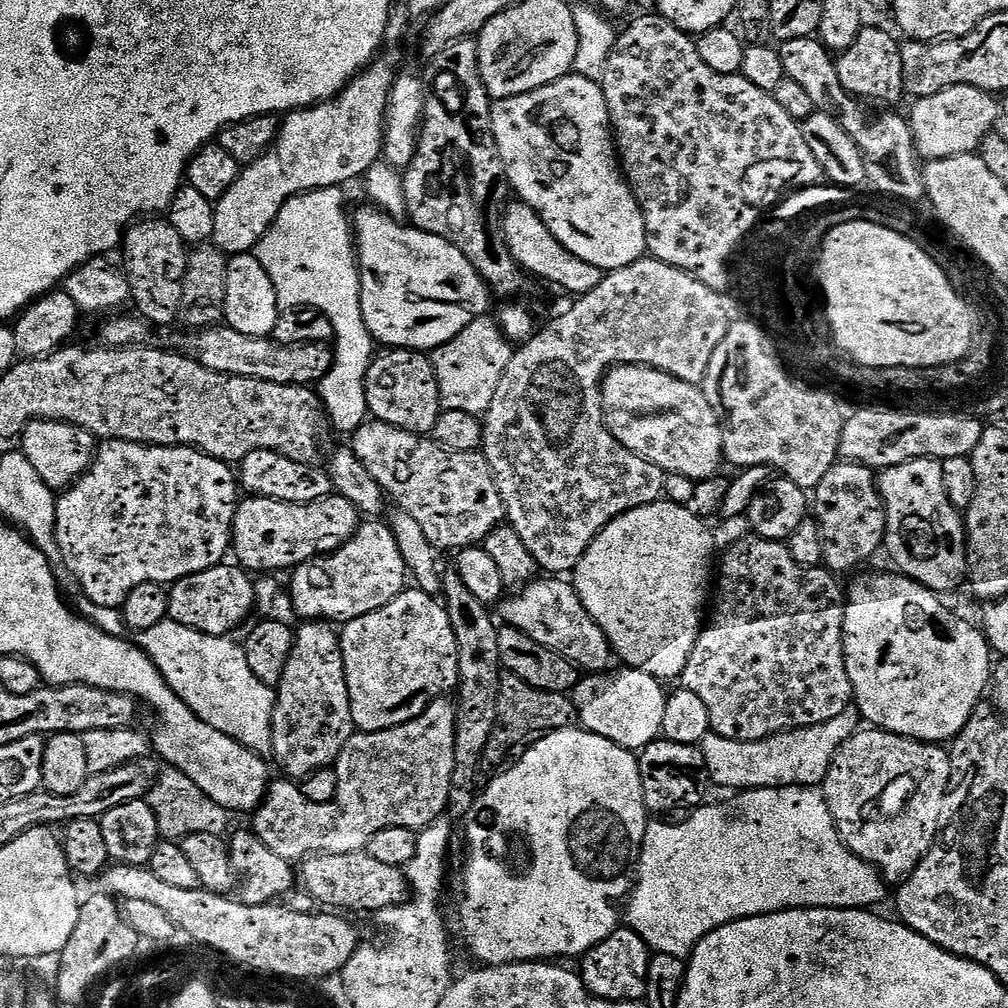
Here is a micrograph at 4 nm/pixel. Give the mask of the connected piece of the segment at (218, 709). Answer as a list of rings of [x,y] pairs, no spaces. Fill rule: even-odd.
[[[174,619],[158,622],[150,630],[139,633],[140,649],[158,666],[169,686],[214,730],[222,730],[242,746],[265,758],[272,755],[272,715],[276,692],[254,678],[250,662],[246,662],[243,643],[226,636],[202,634]]]

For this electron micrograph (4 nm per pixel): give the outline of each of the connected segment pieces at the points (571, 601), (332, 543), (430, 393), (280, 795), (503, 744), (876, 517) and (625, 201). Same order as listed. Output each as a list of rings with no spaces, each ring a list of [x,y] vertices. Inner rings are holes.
[[[544,578],[548,580],[533,579],[523,585],[511,596],[505,595],[499,601],[499,619],[507,627],[522,630],[534,642],[562,654],[570,663],[588,674],[603,674],[609,671],[611,660],[614,660],[612,645],[609,644],[602,626],[590,618],[582,598],[576,592],[575,583],[564,578]]]
[[[333,494],[309,504],[254,495],[244,499],[236,506],[231,551],[234,556],[236,552],[235,563],[252,574],[276,574],[272,572],[280,572],[283,568],[295,570],[318,556],[337,552],[355,536],[362,523],[362,514],[345,496]]]
[[[397,348],[377,355],[367,376],[367,404],[369,413],[395,428],[417,434],[431,433],[438,422],[442,405],[440,387],[431,359],[411,348]]]
[[[451,699],[436,700],[418,718],[381,732],[357,731],[340,751],[339,784],[335,799],[326,804],[312,802],[303,794],[299,783],[288,778],[273,779],[264,801],[251,817],[251,831],[266,842],[274,854],[293,862],[317,854],[350,854],[367,849],[374,834],[387,828],[423,830],[449,811],[451,775],[455,766],[456,704]]]
[[[511,674],[502,676],[496,702],[497,720],[483,754],[483,759],[488,762],[502,759],[504,751],[514,747],[515,744],[523,745],[525,741],[537,734],[567,728],[574,720],[571,695],[538,690],[534,686],[522,682],[522,678]]]
[[[838,462],[814,490],[814,519],[820,525],[824,543],[823,567],[841,574],[866,563],[876,551],[881,551],[888,530],[877,473],[865,464]]]
[[[569,74],[533,92],[495,101],[492,133],[511,191],[513,188],[520,195],[517,197],[540,215],[550,234],[570,254],[582,258],[582,262],[590,262],[590,266],[615,270],[630,266],[648,252],[644,215],[622,171],[604,90],[597,81]]]

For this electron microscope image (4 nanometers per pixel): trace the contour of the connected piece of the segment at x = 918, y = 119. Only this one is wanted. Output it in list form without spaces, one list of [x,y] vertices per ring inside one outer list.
[[[950,86],[938,94],[919,97],[910,113],[910,123],[913,134],[913,142],[917,153],[925,161],[941,160],[942,158],[954,158],[955,156],[967,156],[979,149],[980,143],[993,131],[996,119],[1000,116],[1000,108],[996,105],[997,97],[991,92],[983,92],[974,86]]]

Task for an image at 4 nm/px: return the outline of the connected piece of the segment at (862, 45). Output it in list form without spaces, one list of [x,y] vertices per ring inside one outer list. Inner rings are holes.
[[[866,26],[854,38],[854,46],[839,53],[835,61],[838,79],[842,86],[861,101],[885,100],[885,105],[896,106],[900,99],[905,99],[904,91],[904,54],[901,41],[896,41],[884,28]]]

